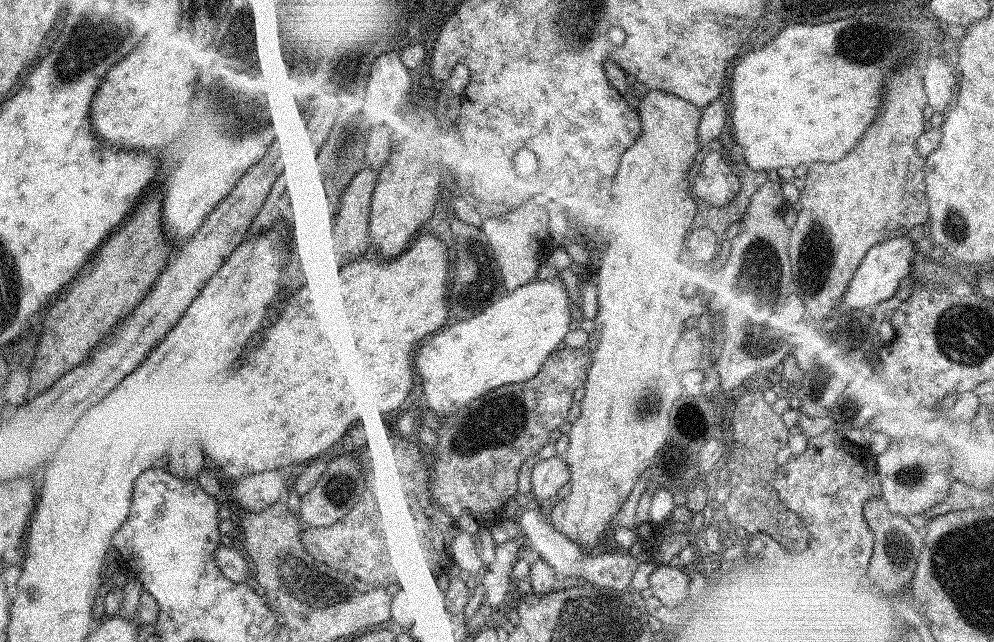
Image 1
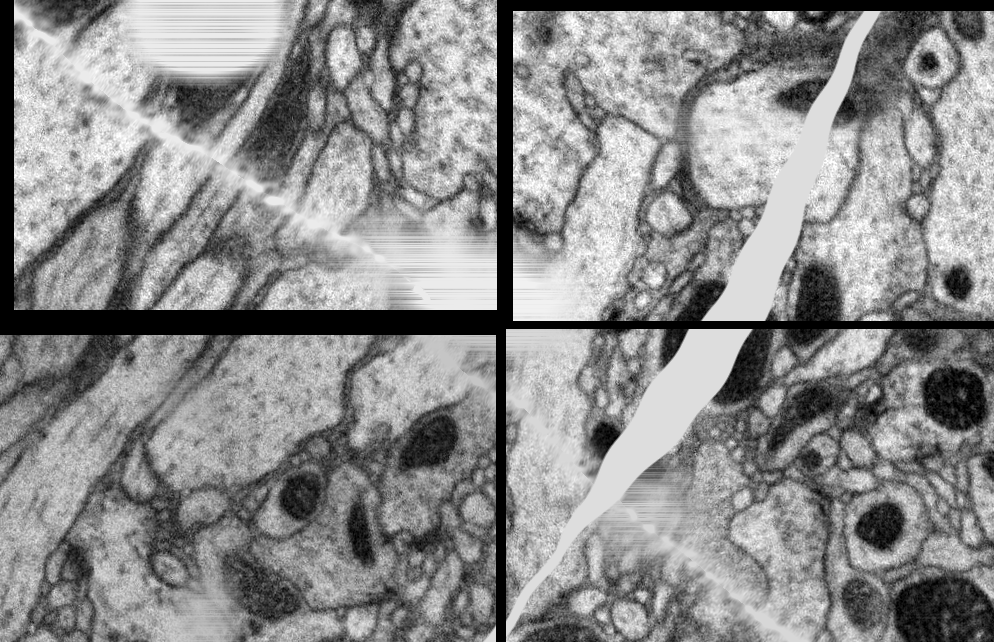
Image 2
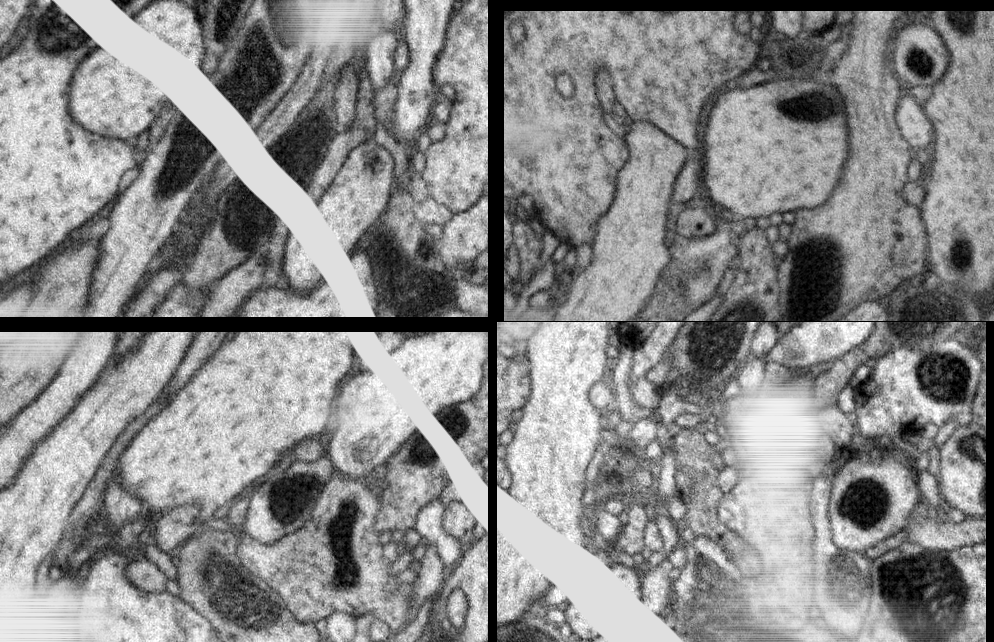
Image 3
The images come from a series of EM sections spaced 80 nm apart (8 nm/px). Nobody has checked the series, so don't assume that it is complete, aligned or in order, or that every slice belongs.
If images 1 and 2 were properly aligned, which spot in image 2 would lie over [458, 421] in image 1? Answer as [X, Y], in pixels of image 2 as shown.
[391, 445]

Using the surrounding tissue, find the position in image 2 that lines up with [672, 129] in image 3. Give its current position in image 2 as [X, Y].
[646, 119]

